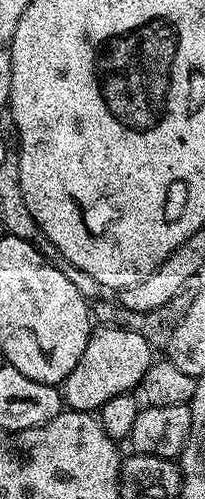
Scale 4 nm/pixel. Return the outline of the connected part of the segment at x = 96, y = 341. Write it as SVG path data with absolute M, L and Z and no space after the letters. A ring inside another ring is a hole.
M118 323L92 328L85 343L85 351L81 351L81 359L77 359L77 367L69 371L61 386L66 408L76 413L91 413L98 411L102 405L109 403L109 399L117 395L138 390L152 360L151 344L141 339L137 331L124 329Z

